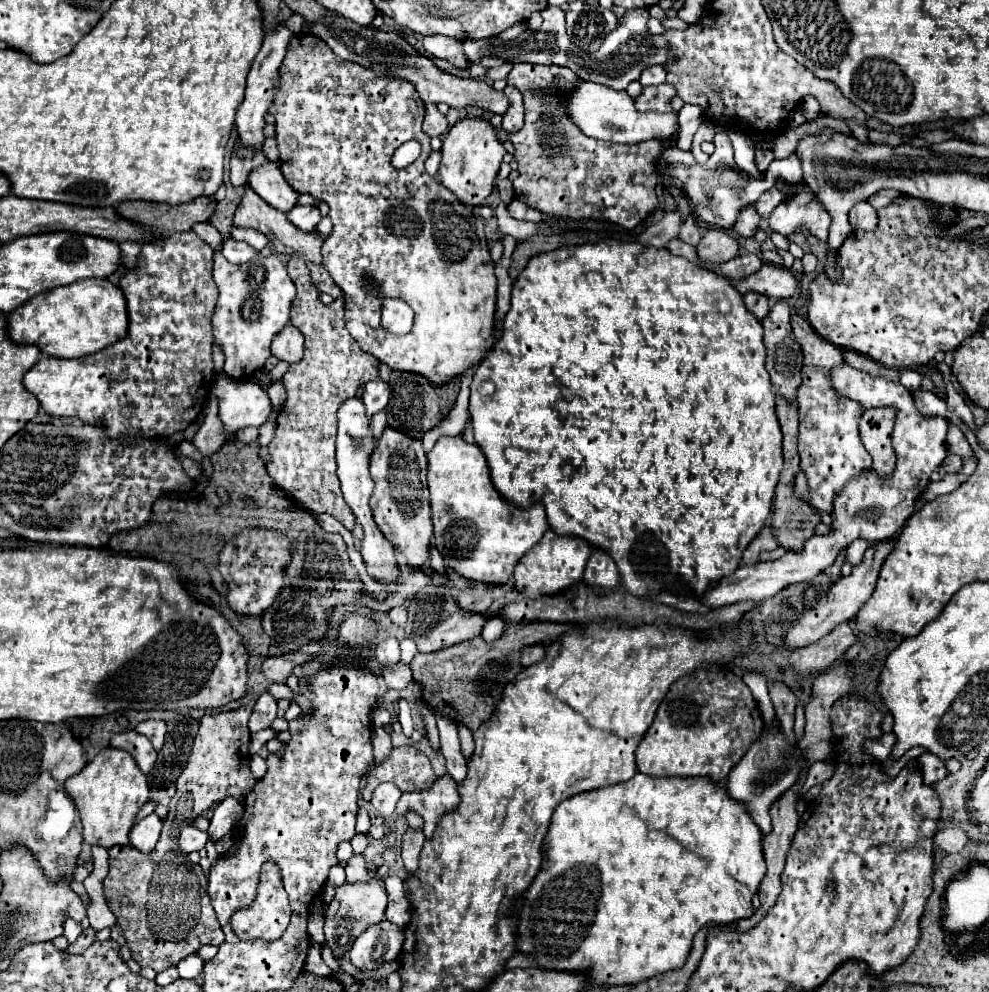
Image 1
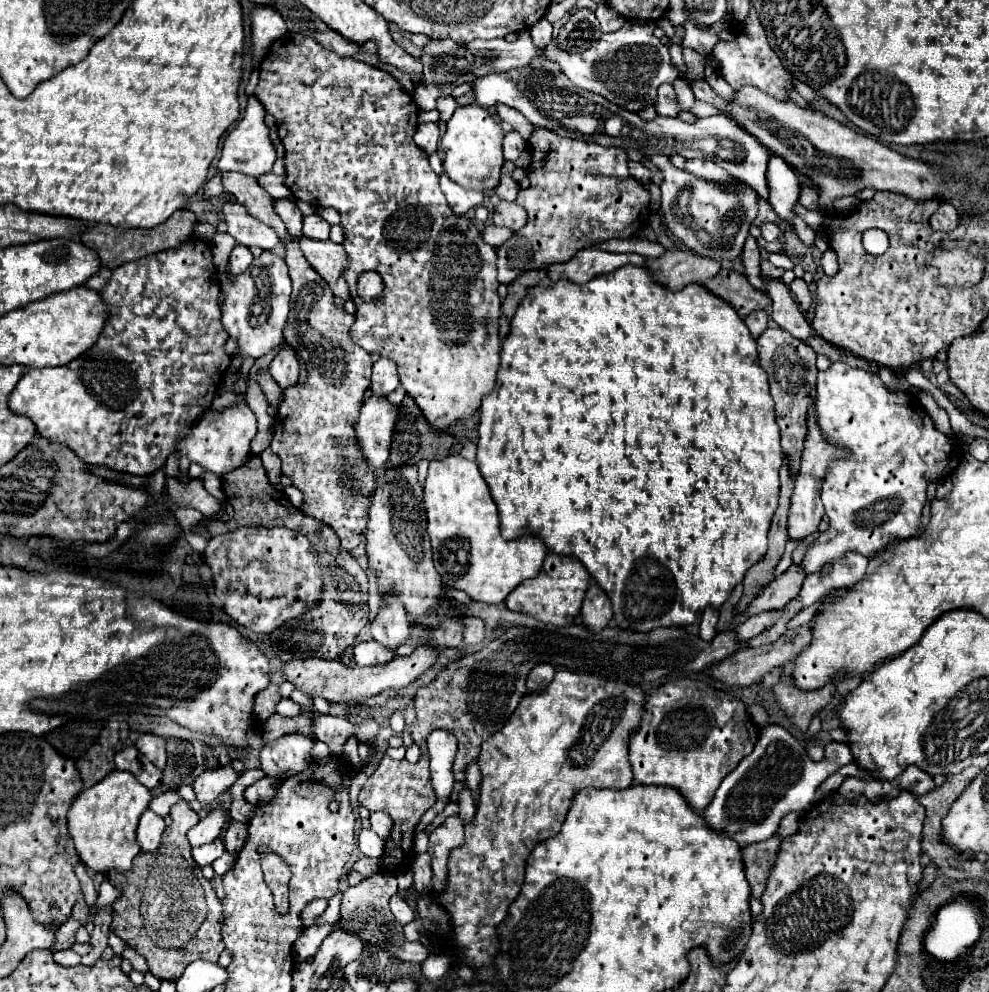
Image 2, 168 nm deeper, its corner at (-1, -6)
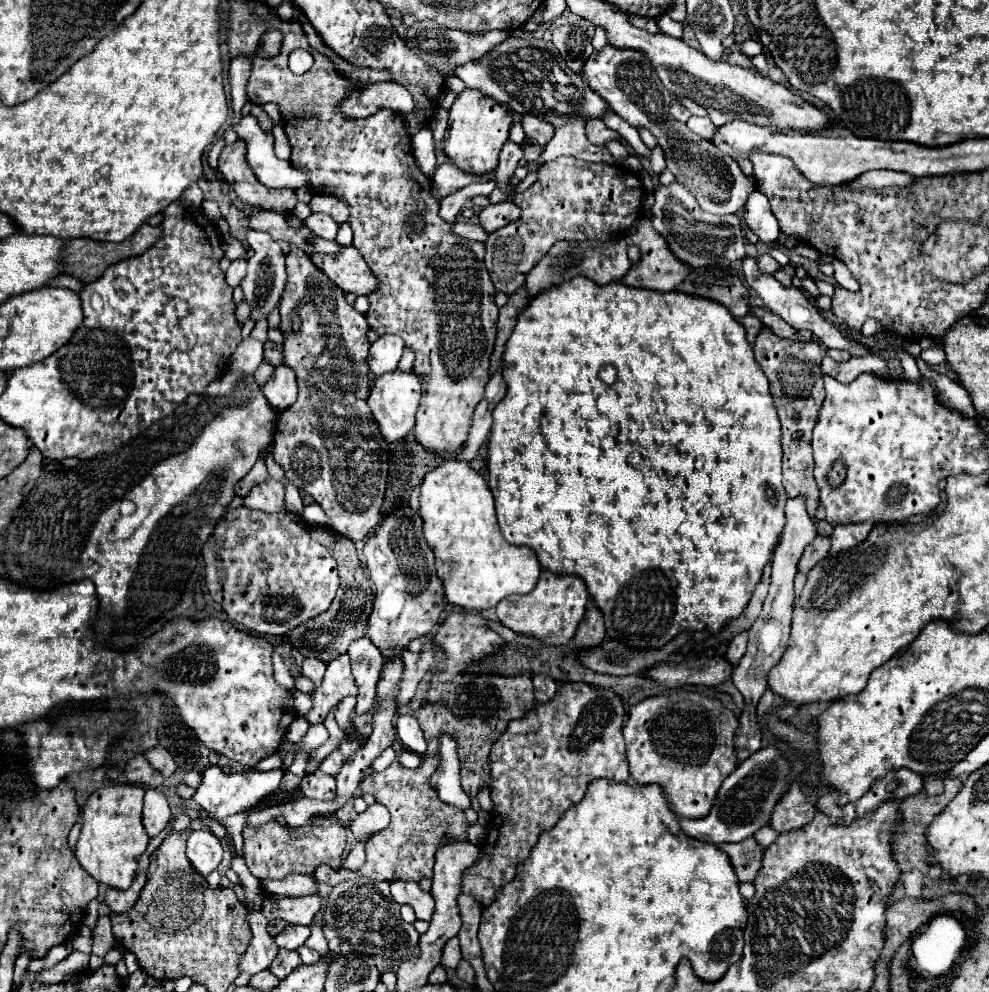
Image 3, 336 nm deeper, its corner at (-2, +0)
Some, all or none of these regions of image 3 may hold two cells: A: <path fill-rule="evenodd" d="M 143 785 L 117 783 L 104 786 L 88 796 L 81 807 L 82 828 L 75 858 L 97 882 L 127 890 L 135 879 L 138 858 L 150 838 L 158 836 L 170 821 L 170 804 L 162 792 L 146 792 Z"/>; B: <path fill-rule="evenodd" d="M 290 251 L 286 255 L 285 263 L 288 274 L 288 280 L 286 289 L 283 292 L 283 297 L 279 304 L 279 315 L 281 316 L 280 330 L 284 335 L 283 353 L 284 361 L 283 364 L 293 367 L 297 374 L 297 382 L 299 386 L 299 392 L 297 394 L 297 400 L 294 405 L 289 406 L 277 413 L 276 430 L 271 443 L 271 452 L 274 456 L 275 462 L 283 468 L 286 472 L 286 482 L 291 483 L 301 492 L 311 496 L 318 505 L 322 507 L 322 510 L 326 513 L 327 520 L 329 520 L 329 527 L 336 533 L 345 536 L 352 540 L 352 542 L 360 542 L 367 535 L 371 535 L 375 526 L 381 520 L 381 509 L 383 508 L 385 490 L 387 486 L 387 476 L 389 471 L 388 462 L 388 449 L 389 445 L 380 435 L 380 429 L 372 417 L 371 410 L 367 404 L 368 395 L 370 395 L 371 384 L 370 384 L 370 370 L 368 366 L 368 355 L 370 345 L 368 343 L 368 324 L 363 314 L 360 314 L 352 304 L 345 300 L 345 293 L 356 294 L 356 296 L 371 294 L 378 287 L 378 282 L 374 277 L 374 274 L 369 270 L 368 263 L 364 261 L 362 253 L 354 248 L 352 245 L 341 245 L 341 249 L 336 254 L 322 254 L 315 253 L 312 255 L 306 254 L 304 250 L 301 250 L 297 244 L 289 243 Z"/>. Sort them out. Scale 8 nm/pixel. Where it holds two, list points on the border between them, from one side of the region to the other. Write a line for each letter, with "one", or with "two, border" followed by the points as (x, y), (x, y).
A: two, border (144, 796), (142, 799), (141, 822), (149, 838)
B: two, border (311, 255), (310, 258), (313, 263), (345, 292)

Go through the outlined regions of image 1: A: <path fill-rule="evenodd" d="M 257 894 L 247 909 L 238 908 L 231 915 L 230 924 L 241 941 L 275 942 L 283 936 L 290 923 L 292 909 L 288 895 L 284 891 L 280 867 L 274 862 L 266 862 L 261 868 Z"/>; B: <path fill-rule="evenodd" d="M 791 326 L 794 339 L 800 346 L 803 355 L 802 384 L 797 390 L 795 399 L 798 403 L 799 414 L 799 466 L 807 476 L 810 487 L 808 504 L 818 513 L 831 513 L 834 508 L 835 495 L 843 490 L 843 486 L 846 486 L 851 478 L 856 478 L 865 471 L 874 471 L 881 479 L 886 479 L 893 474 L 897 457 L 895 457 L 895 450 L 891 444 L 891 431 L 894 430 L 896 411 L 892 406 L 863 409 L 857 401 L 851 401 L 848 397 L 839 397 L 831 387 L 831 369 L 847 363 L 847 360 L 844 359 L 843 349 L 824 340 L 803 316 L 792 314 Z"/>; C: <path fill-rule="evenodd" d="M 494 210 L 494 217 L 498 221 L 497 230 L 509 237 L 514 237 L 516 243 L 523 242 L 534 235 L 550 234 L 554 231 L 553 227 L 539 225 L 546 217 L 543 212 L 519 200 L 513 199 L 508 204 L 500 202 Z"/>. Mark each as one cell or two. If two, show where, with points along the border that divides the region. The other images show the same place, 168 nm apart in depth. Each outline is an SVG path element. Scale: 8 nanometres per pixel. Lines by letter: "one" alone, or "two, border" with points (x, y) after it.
A: one
B: two, border (865, 409), (858, 420), (858, 429), (861, 442), (872, 460), (871, 468), (873, 470)
C: two, border (508, 204), (507, 209), (509, 213), (516, 219), (538, 223)

